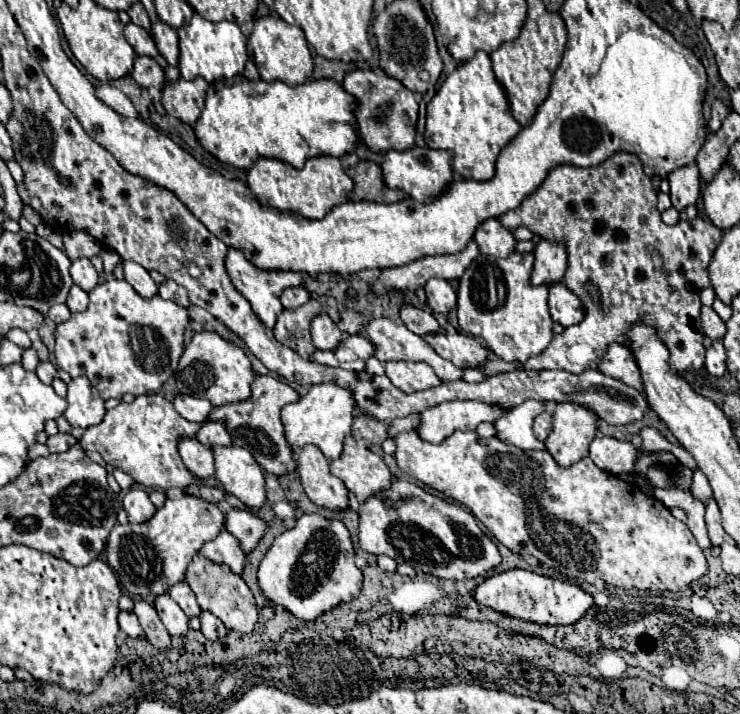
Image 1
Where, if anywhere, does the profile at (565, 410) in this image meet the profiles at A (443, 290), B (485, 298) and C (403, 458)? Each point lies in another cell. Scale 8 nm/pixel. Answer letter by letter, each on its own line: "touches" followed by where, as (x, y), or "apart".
A: apart
B: apart
C: touches (562, 465)

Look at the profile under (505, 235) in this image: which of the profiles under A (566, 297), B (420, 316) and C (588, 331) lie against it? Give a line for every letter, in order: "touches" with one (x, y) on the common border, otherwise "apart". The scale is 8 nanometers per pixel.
A: apart
B: apart
C: touches (503, 225)

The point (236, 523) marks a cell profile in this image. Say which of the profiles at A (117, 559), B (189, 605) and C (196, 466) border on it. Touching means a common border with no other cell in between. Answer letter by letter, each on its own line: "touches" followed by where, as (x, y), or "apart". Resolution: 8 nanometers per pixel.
A: touches (224, 518)
B: apart
C: apart

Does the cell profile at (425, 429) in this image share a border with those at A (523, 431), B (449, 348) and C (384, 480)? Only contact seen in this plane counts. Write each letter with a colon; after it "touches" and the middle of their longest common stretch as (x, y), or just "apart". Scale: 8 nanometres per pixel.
A: touches (500, 415)
B: apart
C: apart

